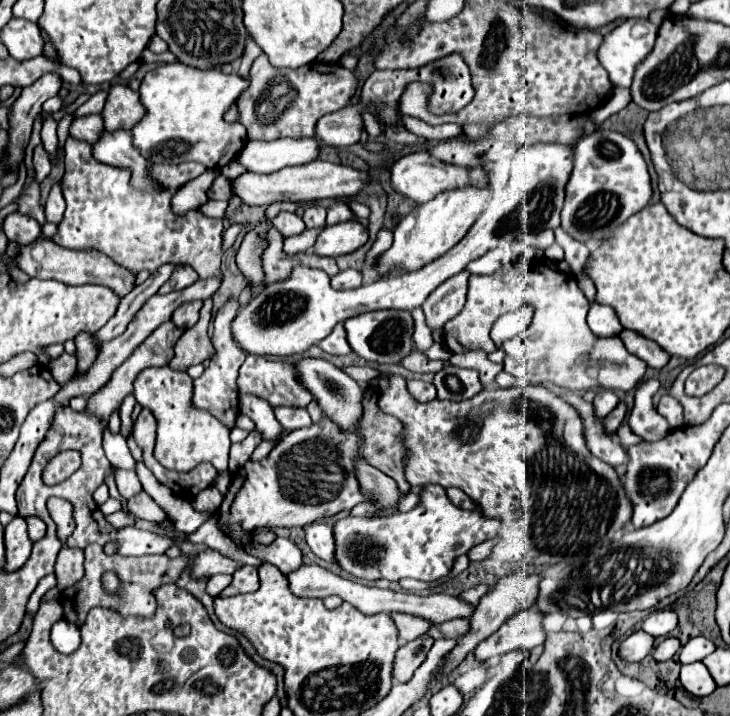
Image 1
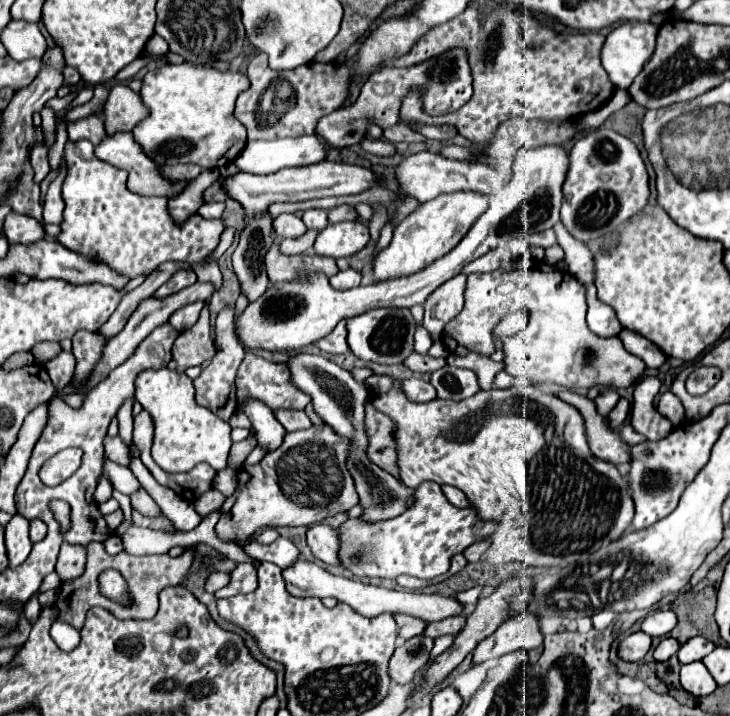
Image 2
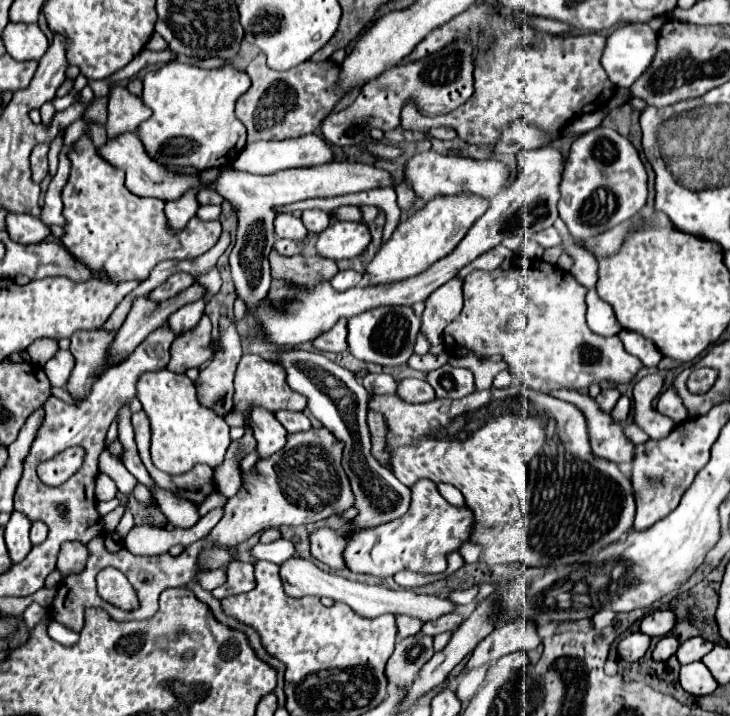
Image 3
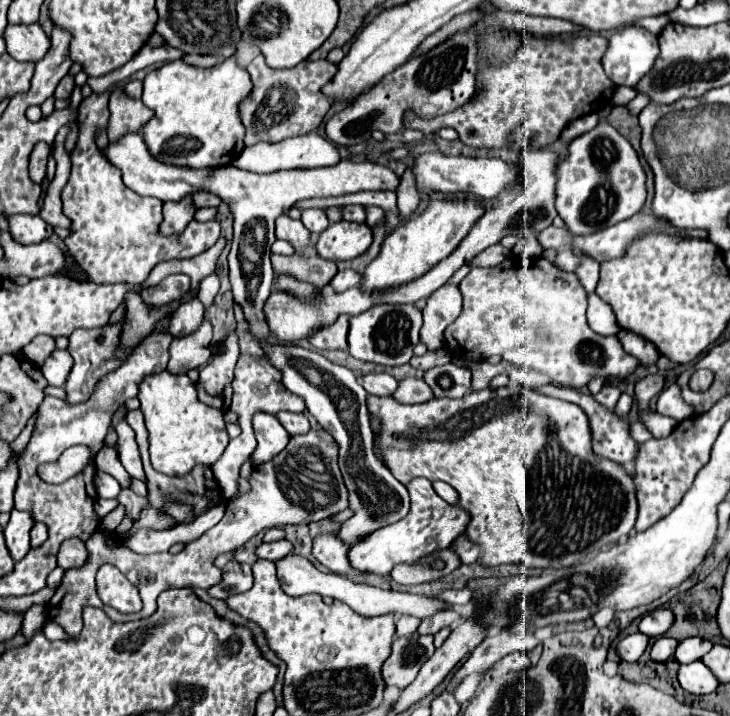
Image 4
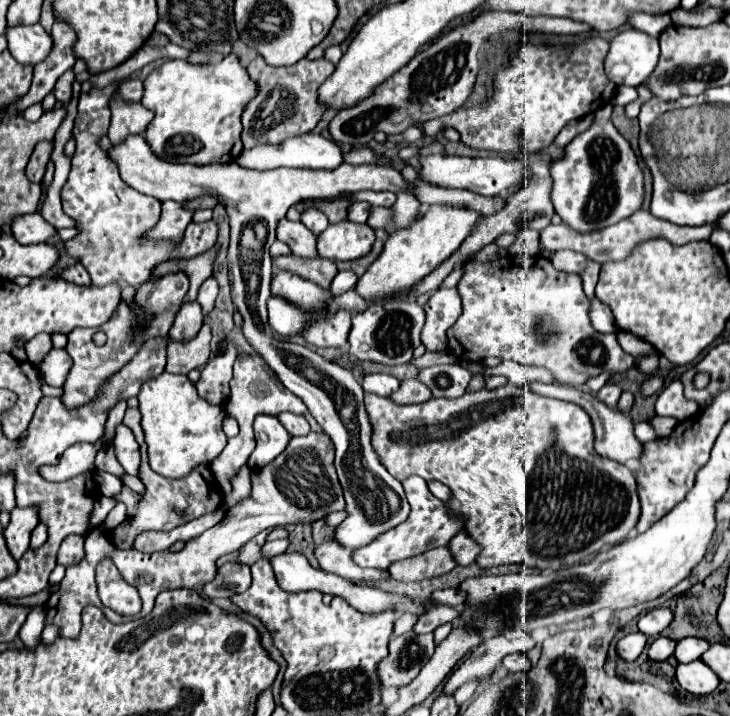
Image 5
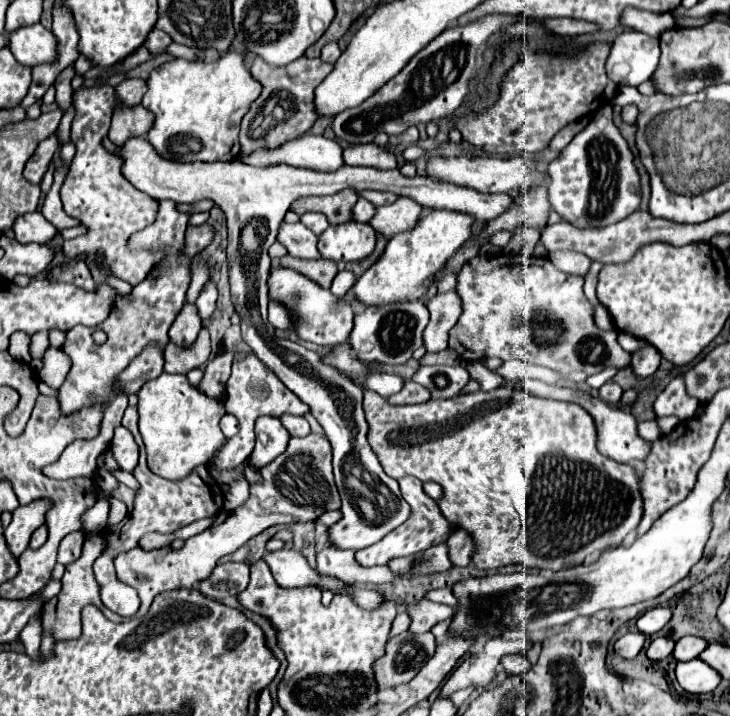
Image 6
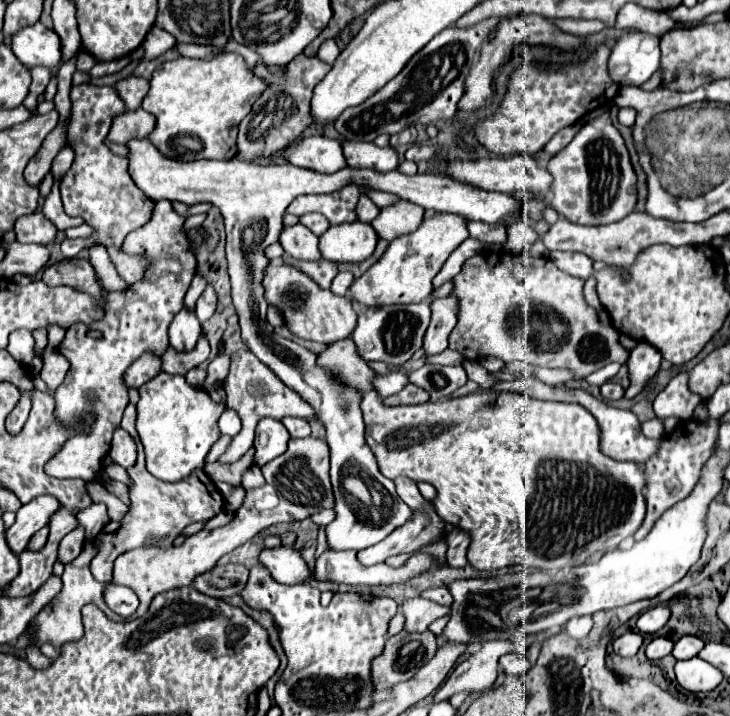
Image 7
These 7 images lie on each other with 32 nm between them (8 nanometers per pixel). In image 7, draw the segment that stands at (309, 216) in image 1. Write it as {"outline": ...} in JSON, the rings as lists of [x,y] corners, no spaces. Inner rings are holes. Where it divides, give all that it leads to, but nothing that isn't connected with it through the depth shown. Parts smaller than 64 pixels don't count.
{"outline":[[[304,214],[304,216],[300,216],[300,224],[304,224],[316,236],[320,236],[330,226],[326,216],[322,216],[322,214]]]}

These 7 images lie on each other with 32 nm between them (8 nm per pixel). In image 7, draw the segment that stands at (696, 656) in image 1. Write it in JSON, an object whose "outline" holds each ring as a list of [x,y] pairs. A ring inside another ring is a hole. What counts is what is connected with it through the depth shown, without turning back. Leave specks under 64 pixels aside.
{"outline":[[[682,636],[682,638],[674,644],[672,656],[674,656],[676,660],[688,660],[688,658],[698,656],[700,648],[704,648],[704,642],[702,642],[698,636]]]}

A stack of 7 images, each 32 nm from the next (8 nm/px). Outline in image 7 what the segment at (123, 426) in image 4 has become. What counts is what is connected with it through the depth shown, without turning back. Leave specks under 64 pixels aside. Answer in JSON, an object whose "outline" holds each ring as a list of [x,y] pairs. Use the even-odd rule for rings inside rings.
{"outline":[[[118,428],[114,432],[114,438],[112,438],[112,448],[110,448],[110,458],[128,468],[128,464],[132,464],[132,460],[136,458],[136,444],[134,440],[128,436],[128,432],[124,432],[122,428]]]}

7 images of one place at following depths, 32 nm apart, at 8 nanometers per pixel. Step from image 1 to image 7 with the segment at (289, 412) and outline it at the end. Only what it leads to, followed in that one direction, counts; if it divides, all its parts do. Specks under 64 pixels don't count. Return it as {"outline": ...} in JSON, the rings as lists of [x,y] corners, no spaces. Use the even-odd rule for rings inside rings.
{"outline":[[[284,418],[282,424],[286,426],[286,430],[290,432],[292,438],[306,438],[306,436],[310,436],[310,424],[300,420],[300,418]]]}

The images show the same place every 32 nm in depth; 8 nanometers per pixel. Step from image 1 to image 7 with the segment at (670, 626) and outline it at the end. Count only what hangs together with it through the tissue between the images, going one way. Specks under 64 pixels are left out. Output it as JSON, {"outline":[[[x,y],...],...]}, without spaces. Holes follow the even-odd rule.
{"outline":[[[656,606],[640,614],[636,626],[640,628],[640,632],[652,634],[652,632],[658,632],[668,622],[668,618],[670,618],[670,610],[666,606]]]}

